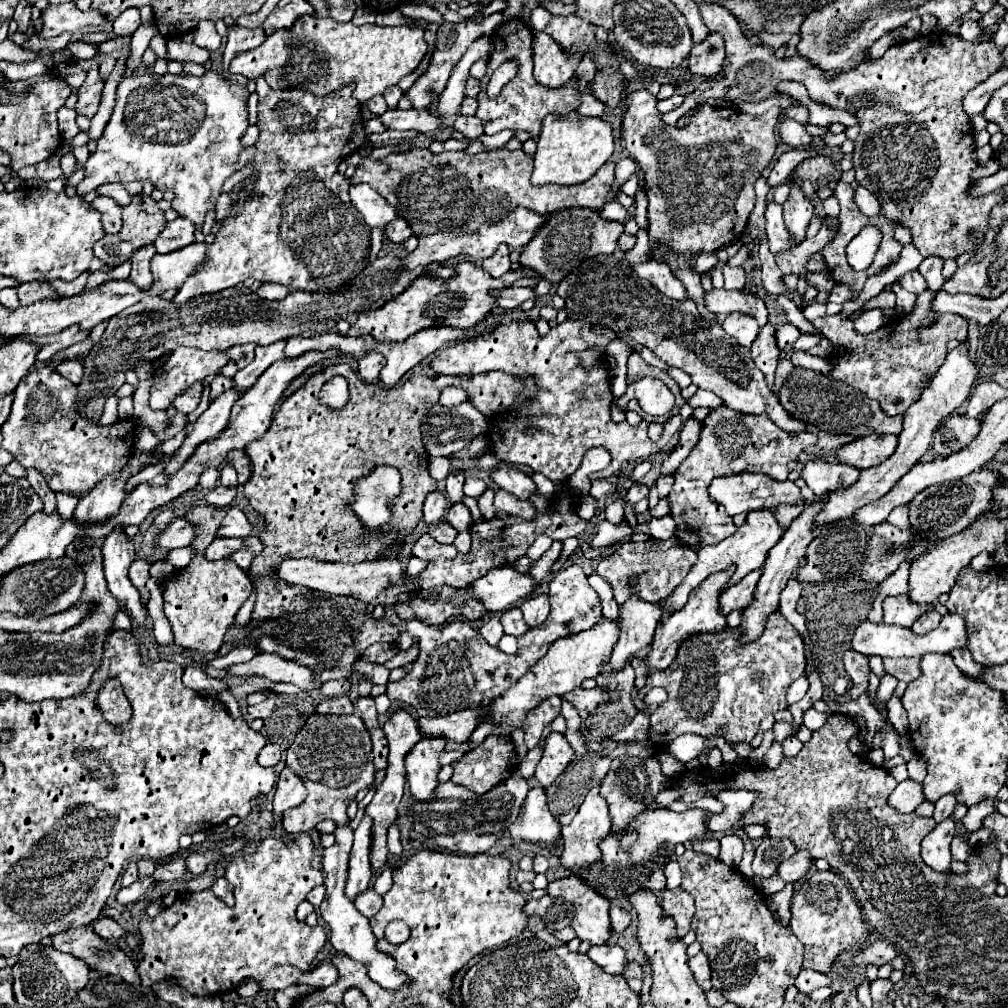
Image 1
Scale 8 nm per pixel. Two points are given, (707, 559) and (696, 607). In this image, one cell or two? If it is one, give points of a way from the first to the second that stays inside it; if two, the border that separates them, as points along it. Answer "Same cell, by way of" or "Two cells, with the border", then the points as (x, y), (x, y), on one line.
Two cells, with the border (677, 611), (682, 609), (688, 602), (690, 593), (700, 583), (703, 583), (709, 576), (712, 576), (712, 573), (724, 572), (725, 570)

